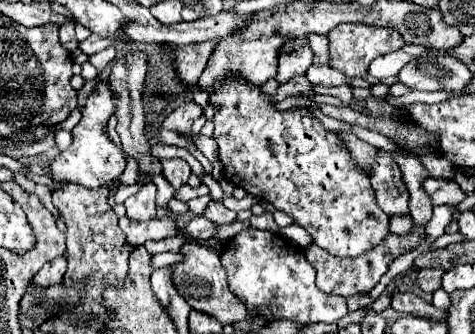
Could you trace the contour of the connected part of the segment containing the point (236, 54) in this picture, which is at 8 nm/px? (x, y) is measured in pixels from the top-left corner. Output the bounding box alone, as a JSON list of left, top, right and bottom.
[198,36,286,94]

